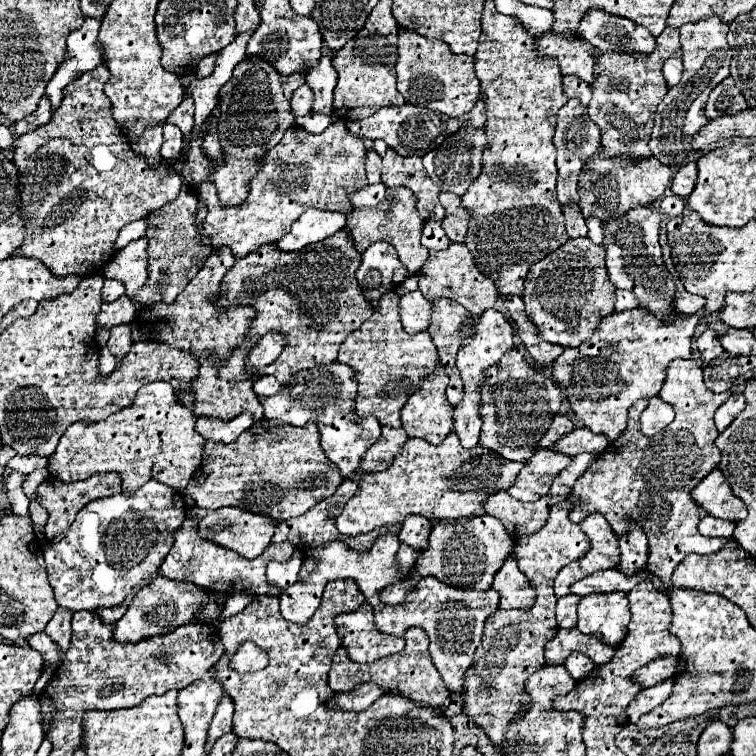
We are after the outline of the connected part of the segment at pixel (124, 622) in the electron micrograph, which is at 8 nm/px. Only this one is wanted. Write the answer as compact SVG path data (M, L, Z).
M157 576L153 582L149 582L145 588L141 588L135 594L135 598L129 604L123 618L119 622L115 622L113 640L137 644L139 640L145 640L151 636L169 634L183 624L197 622L195 616L203 608L203 604L205 604L205 592L201 588L197 588L195 584L177 582L177 580L169 580L165 576Z

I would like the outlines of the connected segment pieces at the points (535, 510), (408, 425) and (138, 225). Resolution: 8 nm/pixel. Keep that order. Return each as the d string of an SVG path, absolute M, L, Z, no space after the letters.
M495 492L485 500L485 512L499 518L505 530L519 538L537 532L545 524L550 507L559 503L556 497L545 495L537 502L517 502L507 492Z
M439 364L431 374L423 378L419 384L417 392L411 394L407 404L401 410L401 422L409 438L423 438L431 444L441 444L441 440L451 432L453 428L453 408L445 398L445 388L447 388L449 376L445 374L445 368Z
M147 218L127 224L127 226L119 232L119 238L117 238L117 250L121 250L121 248L125 248L129 242L139 240L141 236L145 236L145 228L147 228L145 224L147 224Z

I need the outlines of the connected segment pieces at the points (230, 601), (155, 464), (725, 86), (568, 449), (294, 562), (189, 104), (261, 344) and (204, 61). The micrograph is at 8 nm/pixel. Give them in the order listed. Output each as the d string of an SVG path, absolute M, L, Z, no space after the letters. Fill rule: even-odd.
M233 594L233 596L229 596L227 598L227 602L225 602L225 608L223 608L223 614L221 614L221 618L217 620L217 622L211 622L213 626L219 626L221 624L221 620L223 618L229 618L229 616L233 616L233 614L237 614L237 612L241 612L249 602L251 602L251 594L243 594L243 596L237 596L237 594Z
M153 382L137 392L133 406L111 414L101 422L75 422L65 430L53 456L49 474L61 482L87 480L97 472L117 472L123 492L137 492L147 480L183 490L201 462L205 438L195 430L193 412L173 396L167 382Z
M729 76L711 90L711 96L705 106L705 114L707 114L707 118L719 118L719 116L737 114L745 108L747 108L747 102L741 96L741 92L737 90L733 78Z
M577 428L559 438L551 450L561 452L565 456L575 456L579 452L603 452L607 446L609 442L605 436L593 434L589 428Z
M297 548L295 554L291 556L291 560L287 560L287 562L283 562L283 564L281 564L281 562L271 562L271 564L267 566L267 580L285 590L287 586L291 586L291 584L297 582L301 564L303 564L303 560L301 560L301 550Z
M185 96L183 102L171 112L167 122L175 124L185 136L189 136L189 132L193 130L193 98Z
M269 332L265 334L249 352L249 360L247 360L247 370L259 370L267 364L271 364L283 350L285 346L285 336L279 332Z
M215 52L213 56L205 56L205 58L201 58L199 60L199 64L197 64L197 78L205 78L205 76L211 76L213 74L213 70L215 70L215 64L217 64L217 56L219 56L219 52Z

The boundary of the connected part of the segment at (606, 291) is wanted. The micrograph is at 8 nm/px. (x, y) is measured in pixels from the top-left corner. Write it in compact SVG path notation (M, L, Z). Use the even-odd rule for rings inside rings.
M575 238L565 242L561 248L533 264L527 274L527 286L523 292L523 302L527 314L531 316L533 324L539 328L541 336L563 348L577 348L581 342L589 340L601 322L601 318L609 316L615 310L615 286L611 284L605 268L605 248L601 244L593 244L589 238Z

